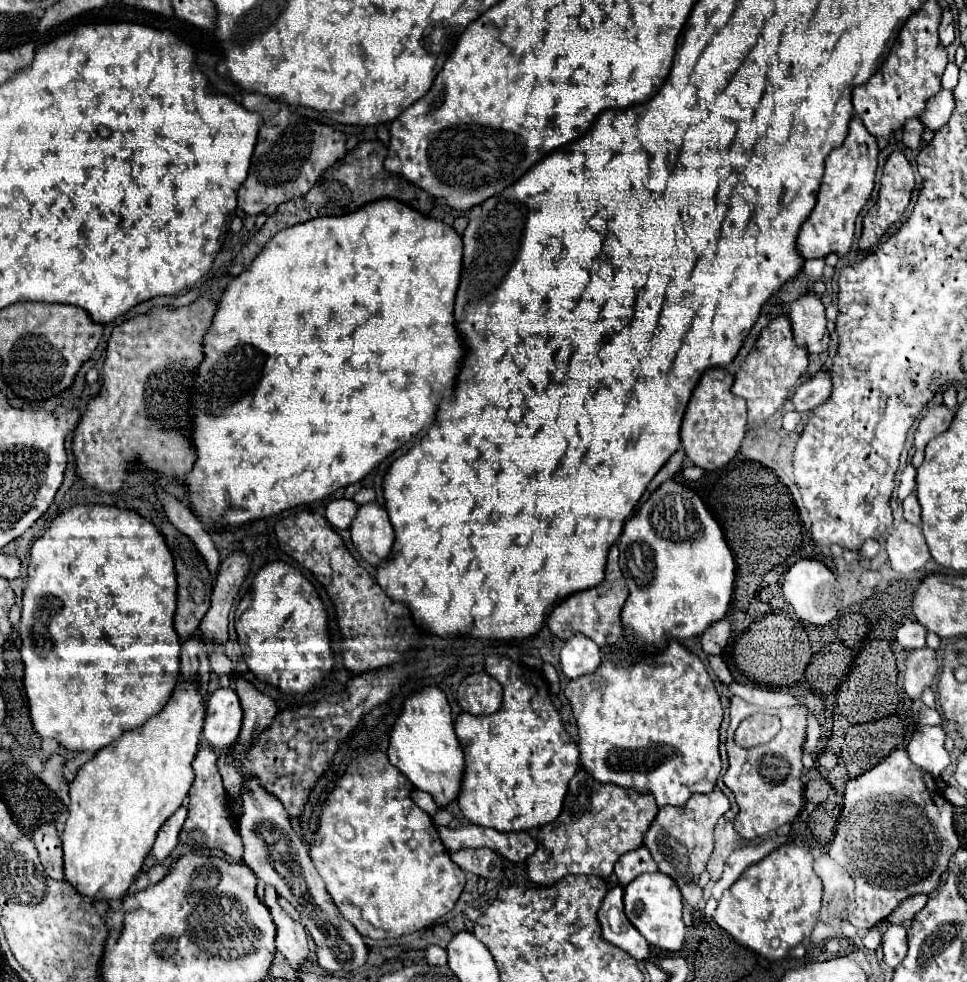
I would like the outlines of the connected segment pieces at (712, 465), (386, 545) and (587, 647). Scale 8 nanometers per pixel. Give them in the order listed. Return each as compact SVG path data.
M722 367L708 369L702 375L698 387L694 389L684 415L682 433L680 433L682 447L694 465L708 471L728 465L738 453L740 443L746 435L746 401L730 391L732 383L734 377L726 369Z
M374 501L362 505L350 525L350 533L354 547L368 563L378 565L390 555L394 531L382 505Z
M574 635L570 641L566 641L560 653L560 669L568 679L578 679L582 675L594 673L600 663L602 657L598 645L582 635Z

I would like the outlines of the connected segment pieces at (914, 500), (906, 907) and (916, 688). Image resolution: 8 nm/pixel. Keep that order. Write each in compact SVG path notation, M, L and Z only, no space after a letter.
M914 491L902 501L902 507L904 507L904 519L914 525L920 525L920 503Z
M914 895L914 897L908 897L906 901L902 901L902 905L898 905L894 909L894 913L886 919L888 923L892 925L902 925L906 921L910 921L916 915L916 911L920 911L924 905L926 905L926 895Z
M914 649L906 659L906 671L903 674L903 687L912 700L919 699L922 691L930 687L938 671L934 651Z

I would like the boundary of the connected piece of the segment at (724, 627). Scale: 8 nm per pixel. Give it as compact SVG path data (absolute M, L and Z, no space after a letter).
M726 619L722 621L716 621L716 625L710 625L706 629L706 633L702 633L702 647L708 655L718 655L726 643L728 643L728 637L732 633L732 627Z

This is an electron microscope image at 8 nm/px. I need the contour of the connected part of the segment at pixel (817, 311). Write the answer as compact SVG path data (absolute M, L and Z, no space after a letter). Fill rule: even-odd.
M814 291L802 293L790 303L790 321L798 345L806 345L810 353L822 353L828 347L826 313L822 299Z

